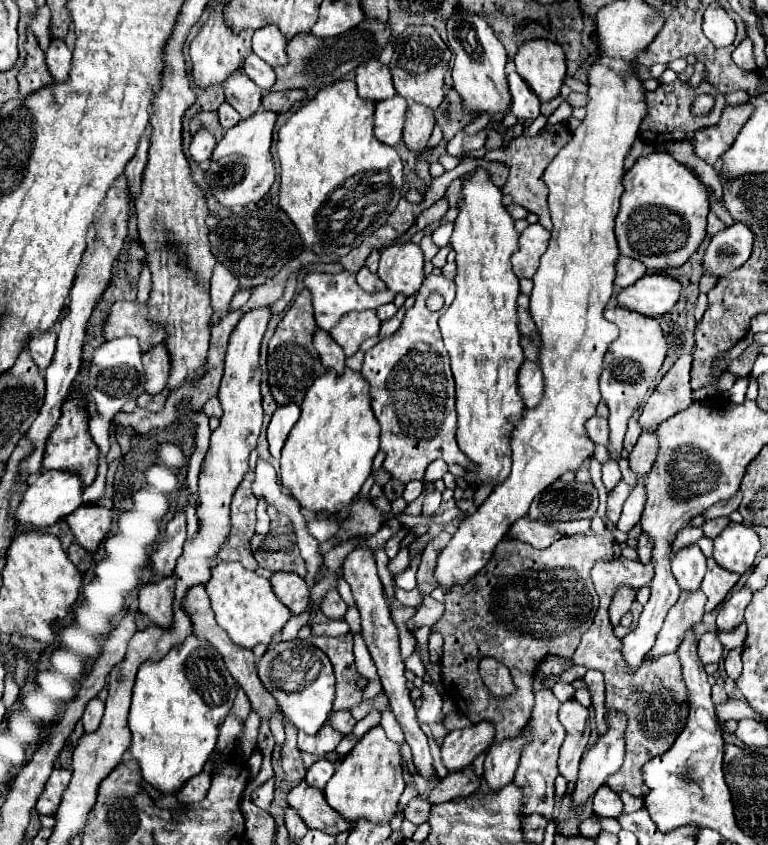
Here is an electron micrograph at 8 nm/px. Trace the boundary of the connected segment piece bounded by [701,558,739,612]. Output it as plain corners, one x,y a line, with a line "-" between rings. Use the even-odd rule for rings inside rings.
707,558
707,574
701,582
701,590
707,594
707,604
705,604
705,612
711,612
717,604
723,602
723,598
729,594
729,590
737,584
739,574
729,572
725,568
721,568
713,558

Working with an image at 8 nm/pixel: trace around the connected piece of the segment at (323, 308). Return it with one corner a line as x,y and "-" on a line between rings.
309,272
305,278
303,278
303,284
305,288
311,292
311,298
313,298
313,312
315,312
315,322
321,330
331,330
339,318
347,312
353,312
353,310
377,310
379,306
387,304
387,302
393,302
395,294
391,294
389,290
383,290
383,292
365,292
365,290
359,290
359,286
355,286
355,274
349,274
349,272
339,272
339,274
327,274
327,272

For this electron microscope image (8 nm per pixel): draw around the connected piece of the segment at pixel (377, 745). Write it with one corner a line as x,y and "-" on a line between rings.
375,726
363,736
363,740
355,744
355,750
347,754
347,762
341,762
337,766
323,794
327,804
343,818
347,818
347,822
357,822
365,818
371,824
387,824
397,812
397,802
403,794
403,788
405,782
401,774
399,746
387,740
381,726

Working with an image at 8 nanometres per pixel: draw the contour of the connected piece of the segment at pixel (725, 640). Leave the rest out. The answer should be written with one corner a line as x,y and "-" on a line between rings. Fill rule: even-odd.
743,622
739,628
733,630
733,634
719,634
719,640
721,640
721,644
723,644
727,650
731,650
731,648
743,646
745,636
747,636
747,626
745,626
745,622

